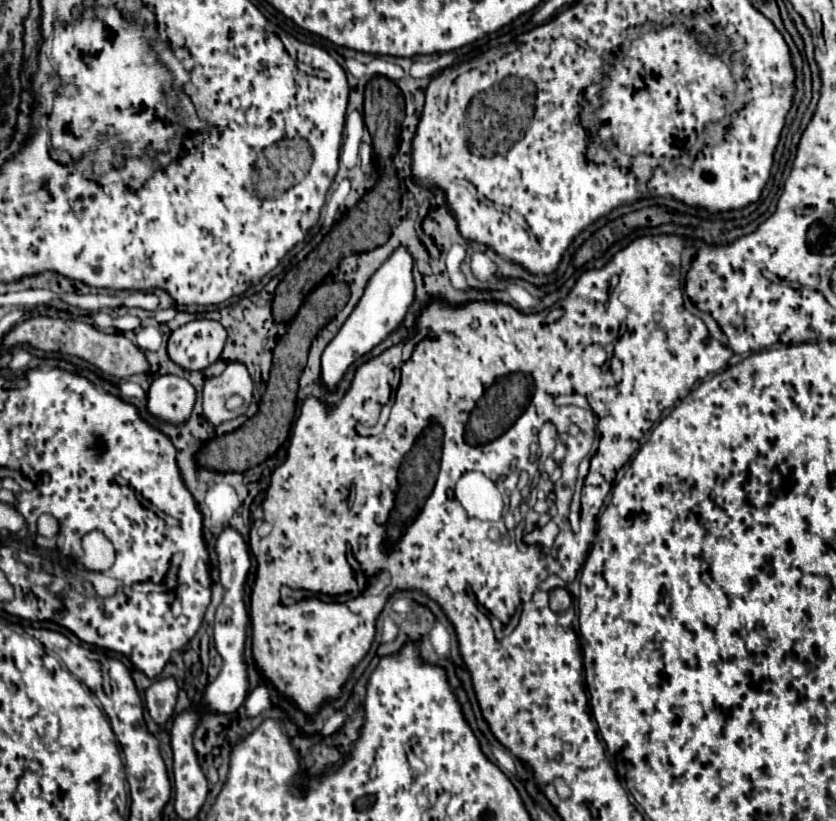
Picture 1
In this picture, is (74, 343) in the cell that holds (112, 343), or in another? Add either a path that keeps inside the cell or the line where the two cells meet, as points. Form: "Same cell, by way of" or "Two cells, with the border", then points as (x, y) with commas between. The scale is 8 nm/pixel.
Same cell, by way of (93, 338)

